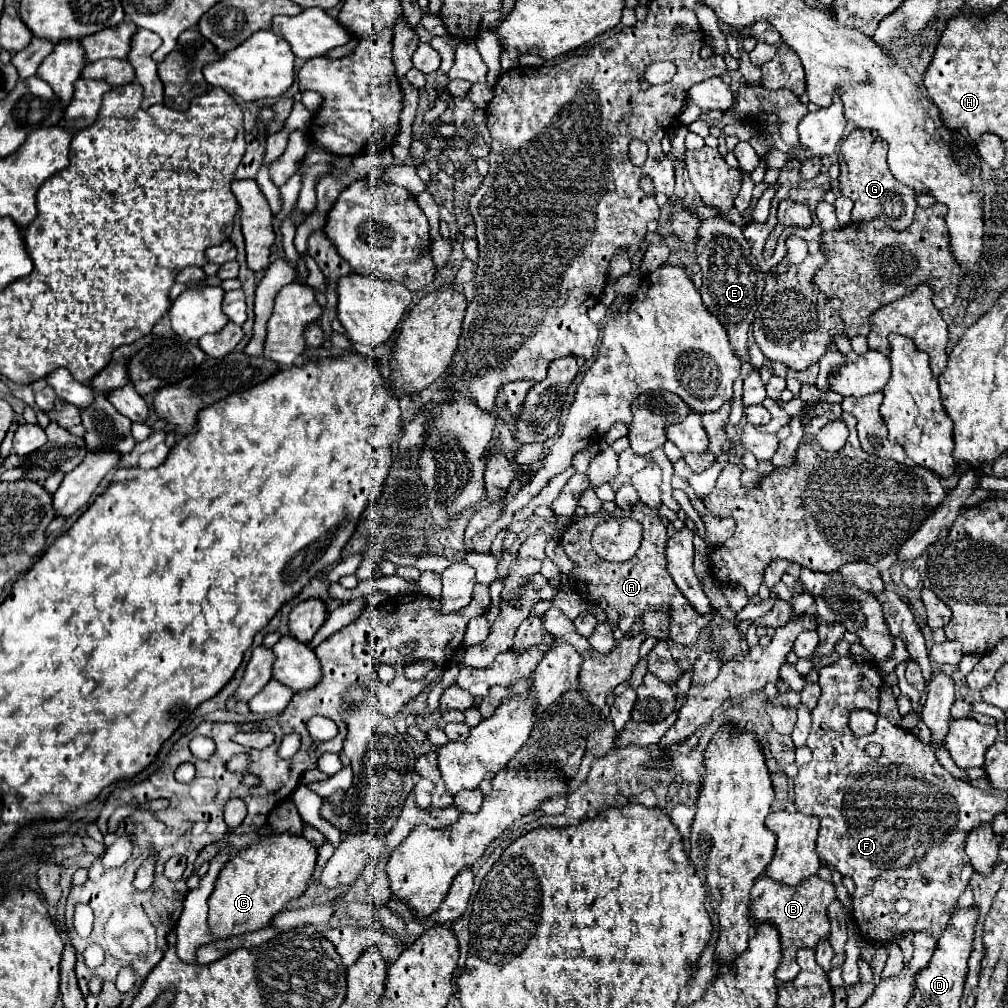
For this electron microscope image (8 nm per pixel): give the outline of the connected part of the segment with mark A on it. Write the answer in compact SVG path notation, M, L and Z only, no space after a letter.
M637 502L629 510L629 516L635 518L637 522L641 522L643 542L641 542L641 548L637 550L635 558L631 558L623 564L605 562L591 548L589 540L591 540L591 532L593 532L593 522L597 522L597 518L585 516L581 520L571 520L571 524L561 534L561 544L575 566L571 570L575 588L581 596L587 594L587 598L593 602L599 602L601 598L607 600L607 604L621 614L619 616L621 632L629 632L633 628L633 624L643 620L645 612L665 612L665 614L669 614L669 638L677 644L691 646L699 638L701 628L707 626L707 622L711 622L711 614L699 614L689 604L689 600L685 600L685 596L679 592L679 588L673 584L673 578L669 576L669 572L665 568L665 544L667 544L665 524L657 516L657 512L643 502Z

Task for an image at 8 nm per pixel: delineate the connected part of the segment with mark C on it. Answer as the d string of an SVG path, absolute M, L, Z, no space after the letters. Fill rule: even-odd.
M291 832L269 834L263 838L257 838L247 848L235 852L231 856L231 860L227 860L225 866L221 868L221 872L215 880L213 894L209 896L209 926L211 926L213 936L215 938L229 938L229 936L237 936L237 934L265 928L269 924L269 920L285 908L285 904L289 900L293 900L305 892L305 888L315 872L315 862L317 862L315 844L311 840L307 840L305 836L297 836Z

